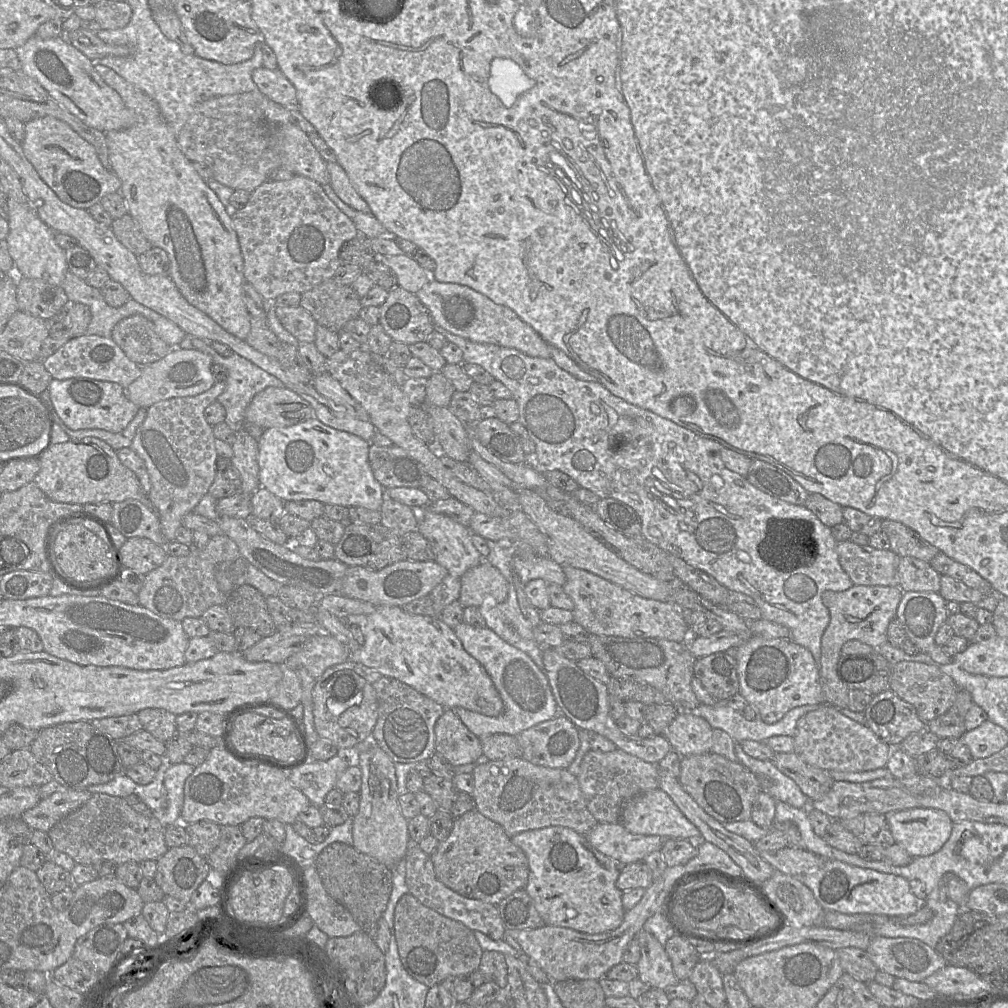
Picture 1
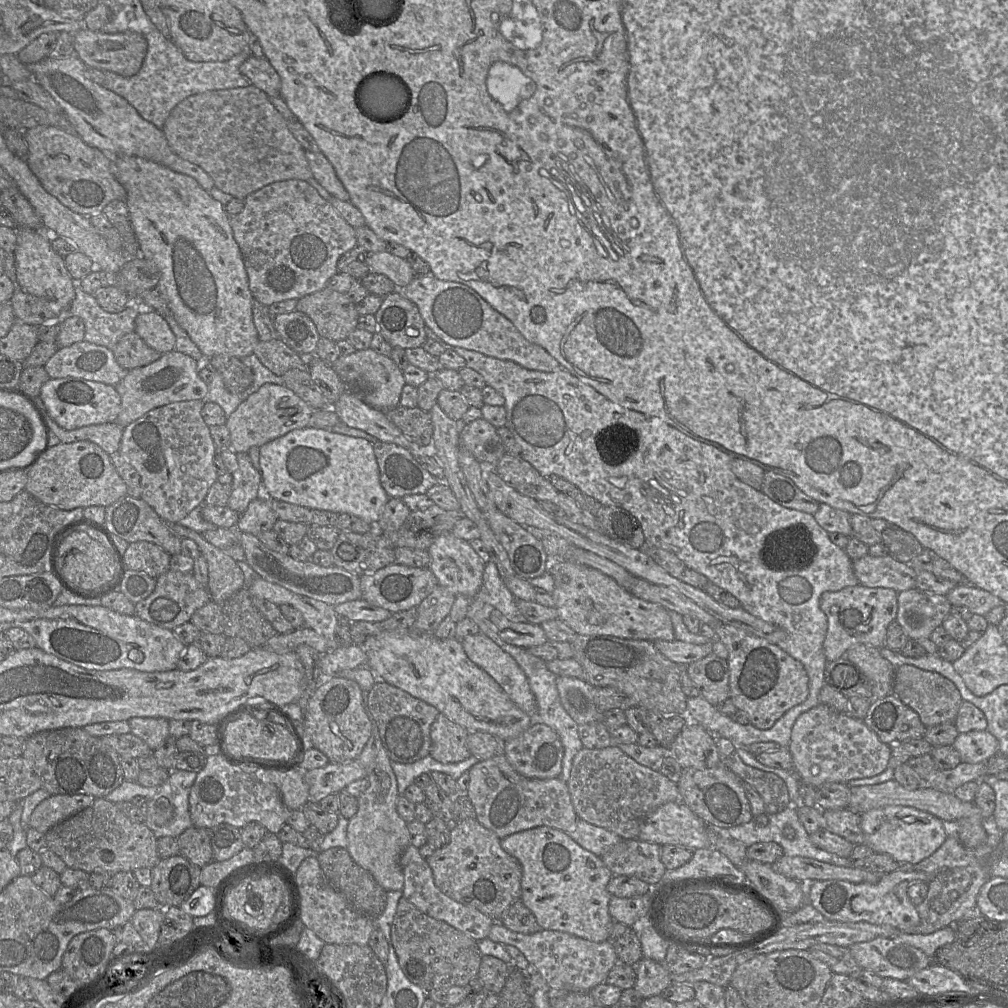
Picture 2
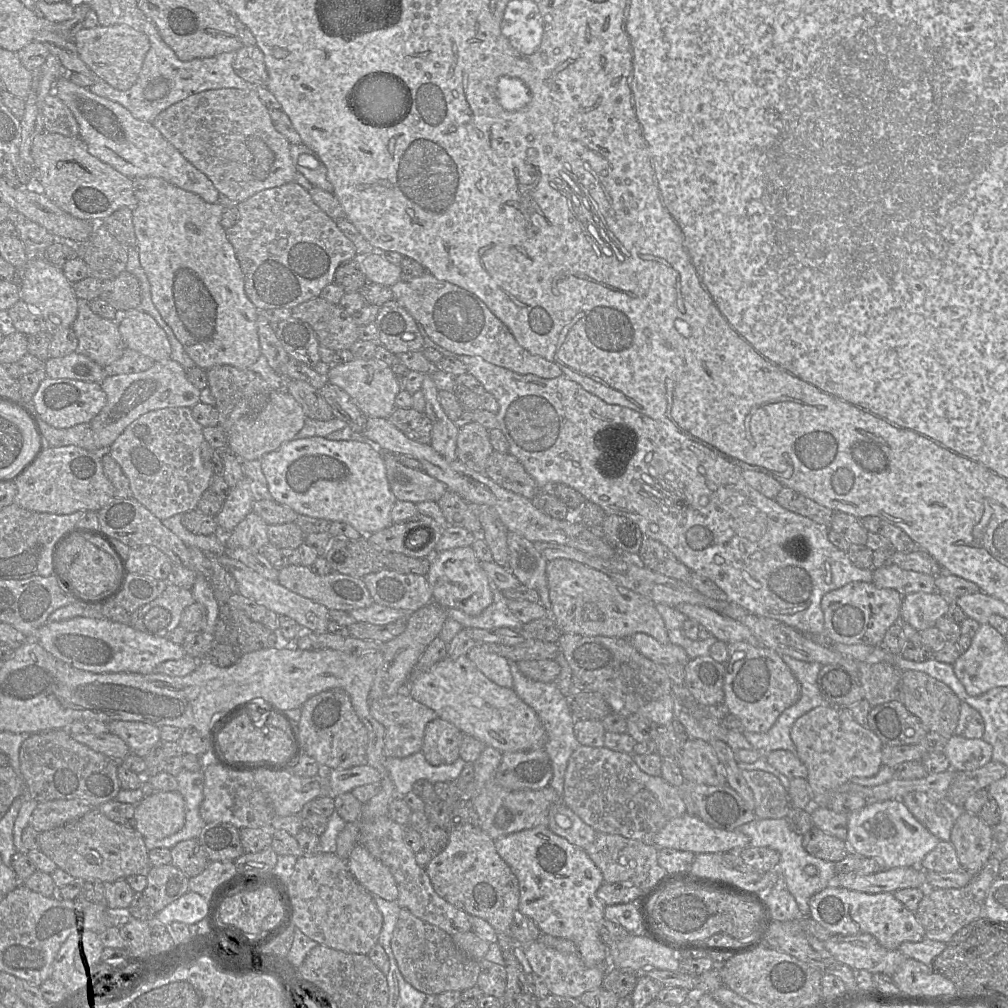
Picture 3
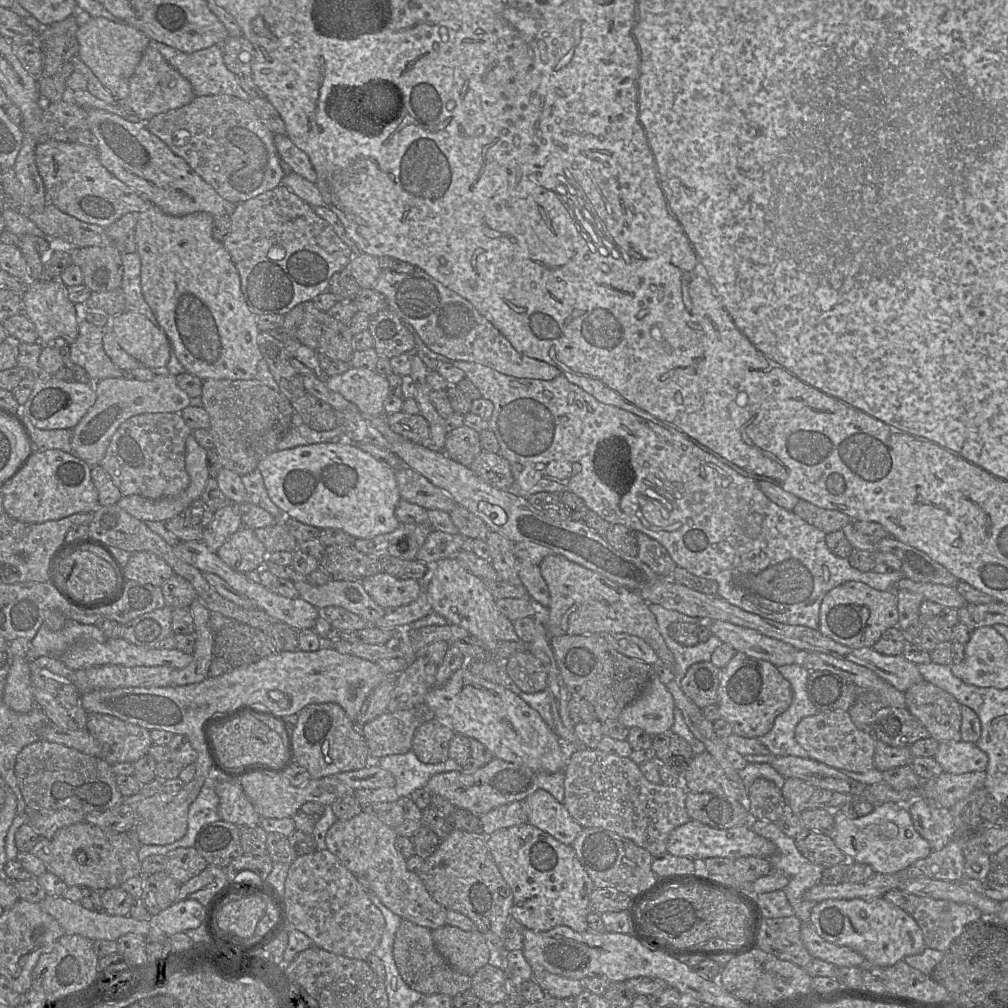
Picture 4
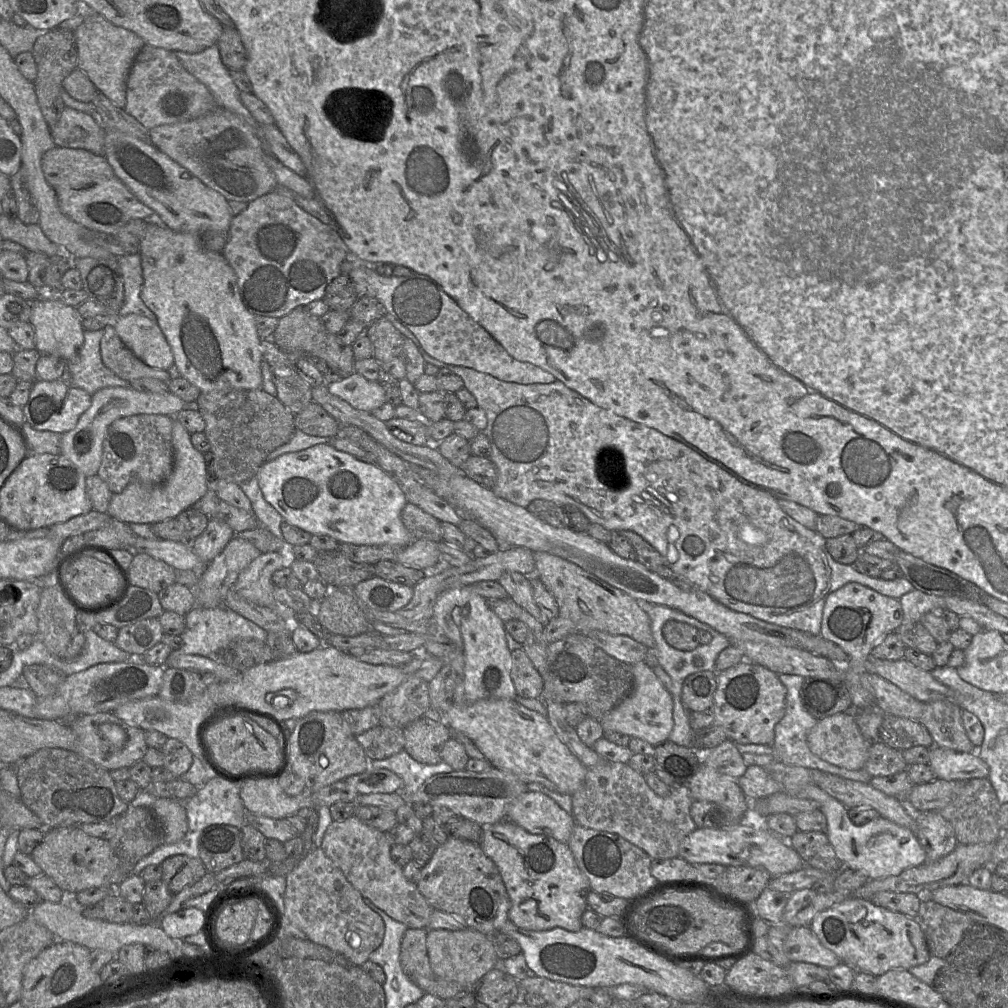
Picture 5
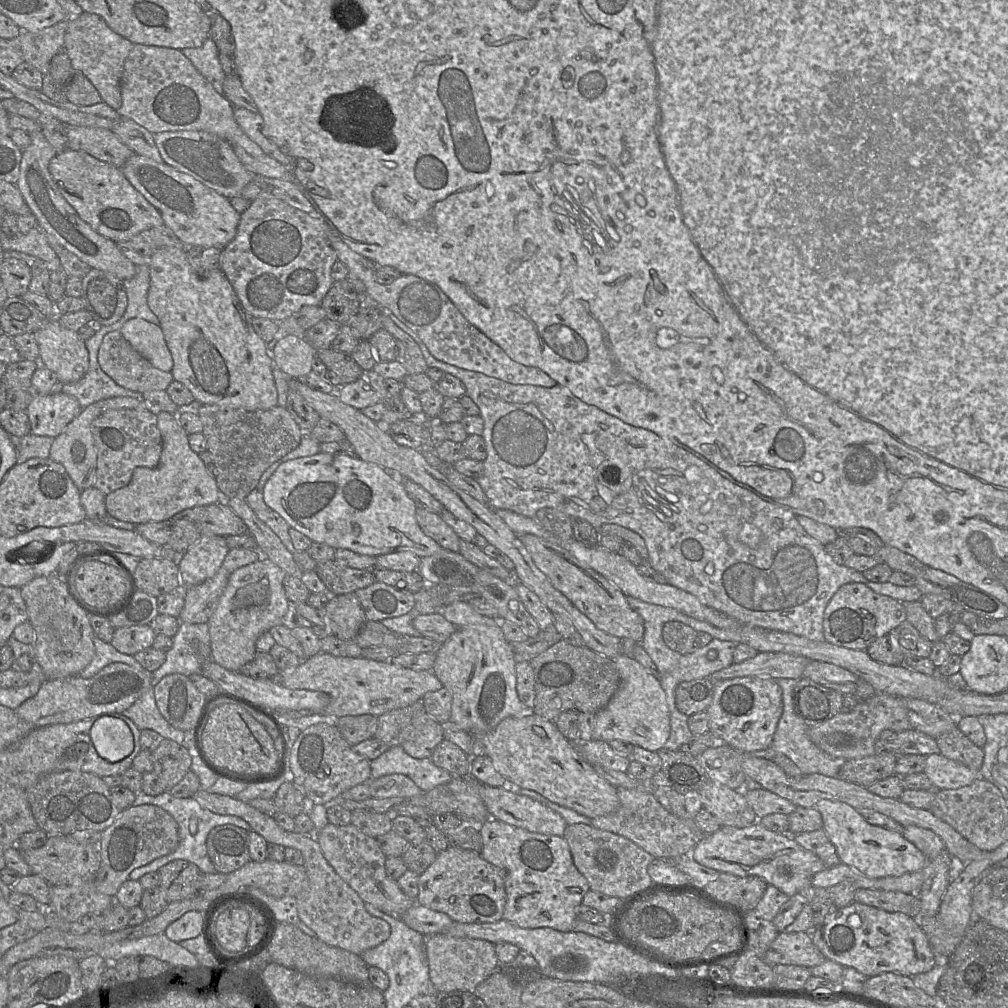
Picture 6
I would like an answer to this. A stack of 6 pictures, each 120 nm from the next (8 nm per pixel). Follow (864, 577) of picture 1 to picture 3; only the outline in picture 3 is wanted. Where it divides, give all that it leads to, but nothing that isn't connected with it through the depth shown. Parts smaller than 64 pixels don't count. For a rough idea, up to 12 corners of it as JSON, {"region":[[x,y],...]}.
{"region":[[895,564],[873,569],[877,588],[936,593],[933,575]]}

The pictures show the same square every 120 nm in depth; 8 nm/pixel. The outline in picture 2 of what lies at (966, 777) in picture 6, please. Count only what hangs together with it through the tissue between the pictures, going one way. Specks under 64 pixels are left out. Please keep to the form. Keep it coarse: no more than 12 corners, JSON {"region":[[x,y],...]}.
{"region":[[987,730],[959,733],[952,746],[963,763],[999,753]]}

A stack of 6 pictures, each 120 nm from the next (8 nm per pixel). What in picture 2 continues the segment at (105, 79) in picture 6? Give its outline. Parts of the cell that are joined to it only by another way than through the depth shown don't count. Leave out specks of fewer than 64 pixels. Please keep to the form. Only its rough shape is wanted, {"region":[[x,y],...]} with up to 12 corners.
{"region":[[82,29],[76,54],[87,67],[131,77],[141,69],[143,35]]}

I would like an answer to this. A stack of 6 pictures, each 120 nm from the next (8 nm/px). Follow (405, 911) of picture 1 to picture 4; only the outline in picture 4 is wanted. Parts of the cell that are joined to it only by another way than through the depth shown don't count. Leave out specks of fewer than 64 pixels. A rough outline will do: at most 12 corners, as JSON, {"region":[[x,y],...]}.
{"region":[[402,919],[393,957],[423,995],[471,989],[436,949],[431,930]]}

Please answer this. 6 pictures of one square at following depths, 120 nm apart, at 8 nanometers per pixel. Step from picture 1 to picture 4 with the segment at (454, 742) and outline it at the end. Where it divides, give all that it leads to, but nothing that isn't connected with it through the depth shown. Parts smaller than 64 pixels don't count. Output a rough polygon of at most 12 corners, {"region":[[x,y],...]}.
{"region":[[437,718],[421,724],[412,751],[426,764],[449,759],[456,733]]}

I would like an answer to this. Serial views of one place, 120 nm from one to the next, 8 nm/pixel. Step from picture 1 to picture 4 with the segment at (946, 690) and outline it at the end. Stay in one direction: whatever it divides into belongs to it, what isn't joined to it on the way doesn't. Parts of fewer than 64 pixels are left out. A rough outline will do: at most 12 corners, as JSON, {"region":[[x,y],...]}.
{"region":[[928,681],[906,708],[939,743],[961,740],[961,704]]}

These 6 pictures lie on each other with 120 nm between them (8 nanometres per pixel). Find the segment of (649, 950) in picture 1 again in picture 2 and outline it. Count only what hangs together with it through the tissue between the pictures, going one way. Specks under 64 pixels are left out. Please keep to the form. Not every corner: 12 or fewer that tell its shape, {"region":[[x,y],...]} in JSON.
{"region":[[642,958],[634,989],[642,999],[673,982],[665,963]]}

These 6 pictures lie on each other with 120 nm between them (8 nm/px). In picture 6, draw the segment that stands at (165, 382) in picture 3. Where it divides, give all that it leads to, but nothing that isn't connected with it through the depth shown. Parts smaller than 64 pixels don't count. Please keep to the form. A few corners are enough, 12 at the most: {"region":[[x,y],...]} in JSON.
{"region":[[118,396],[94,402],[54,438],[49,458],[80,491],[92,487],[97,453],[91,423],[111,409],[151,410]]}

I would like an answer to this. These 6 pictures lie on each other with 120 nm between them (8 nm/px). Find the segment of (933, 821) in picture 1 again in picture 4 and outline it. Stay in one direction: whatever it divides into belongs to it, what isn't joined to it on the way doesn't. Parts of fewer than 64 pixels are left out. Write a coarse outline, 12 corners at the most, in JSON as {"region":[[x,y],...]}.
{"region":[[906,805],[852,819],[834,813],[833,840],[849,862],[893,874],[932,849]]}

